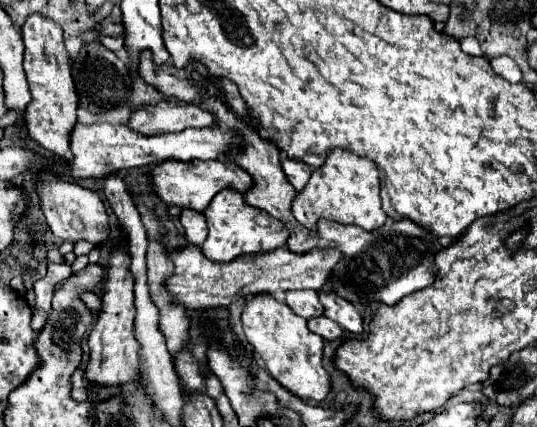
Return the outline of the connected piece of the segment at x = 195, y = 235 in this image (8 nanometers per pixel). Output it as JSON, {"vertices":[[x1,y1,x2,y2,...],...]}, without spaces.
{"vertices":[[182,210,180,214,180,222,186,230,186,238,190,244,196,244,200,246,206,236,208,236,208,224,206,224,206,218,202,212,196,212,196,210]]}

